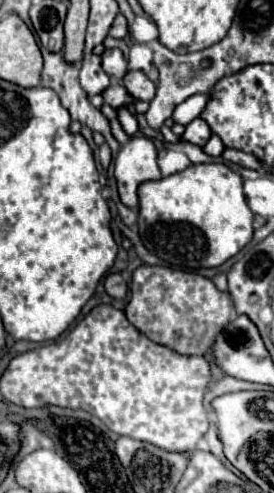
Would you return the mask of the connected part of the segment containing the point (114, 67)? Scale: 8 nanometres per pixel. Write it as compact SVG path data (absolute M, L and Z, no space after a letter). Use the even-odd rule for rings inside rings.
M117 48L105 50L101 54L101 66L105 68L105 72L109 76L115 76L115 78L123 78L123 74L127 72L127 62L125 62L121 50L117 50Z

